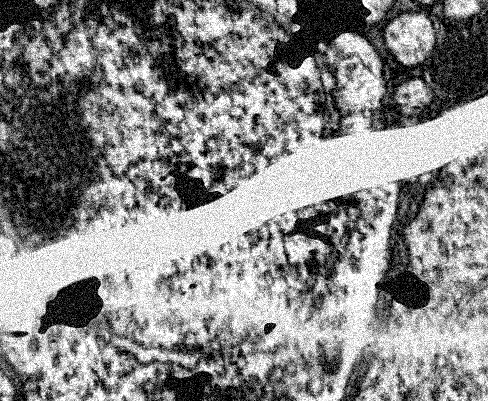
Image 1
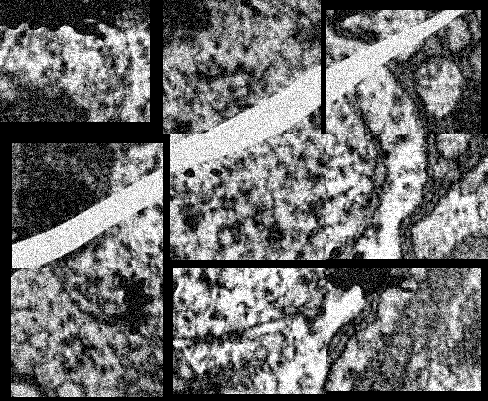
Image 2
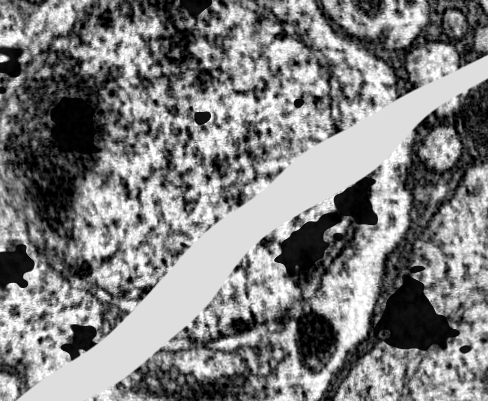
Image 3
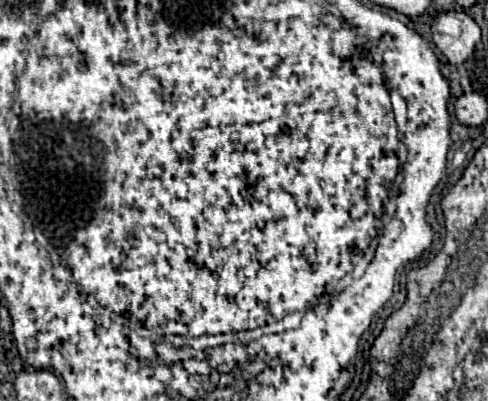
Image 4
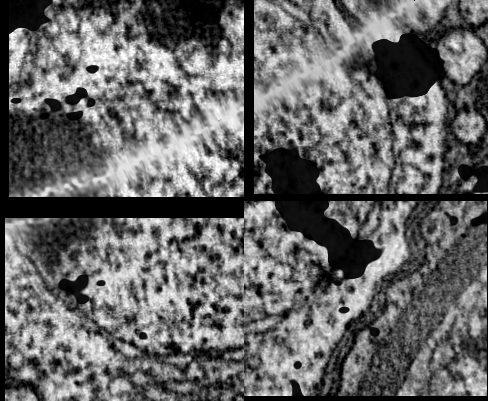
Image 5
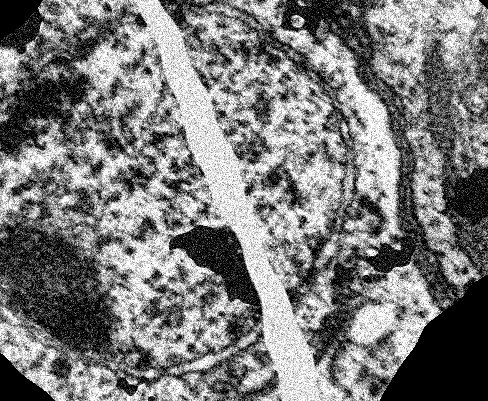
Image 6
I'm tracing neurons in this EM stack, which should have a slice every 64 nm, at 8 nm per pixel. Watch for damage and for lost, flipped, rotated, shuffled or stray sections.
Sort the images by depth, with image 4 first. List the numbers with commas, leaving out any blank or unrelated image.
4, 5, 2, 6, 1, 3

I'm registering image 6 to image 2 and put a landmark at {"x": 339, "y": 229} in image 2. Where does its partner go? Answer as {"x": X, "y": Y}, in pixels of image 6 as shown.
{"x": 327, "y": 122}

